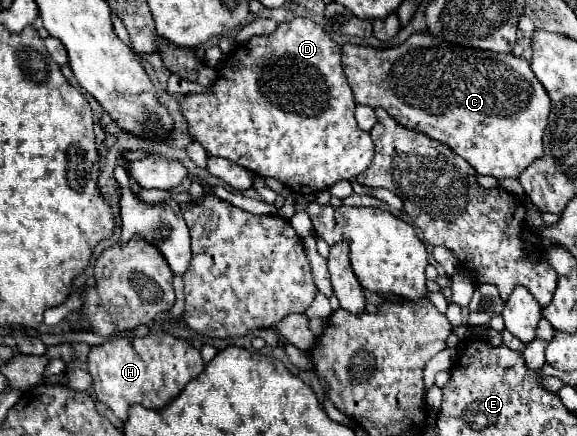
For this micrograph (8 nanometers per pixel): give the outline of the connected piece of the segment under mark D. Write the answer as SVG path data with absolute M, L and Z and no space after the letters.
M296 17L290 23L278 25L274 33L270 33L270 35L254 35L245 44L238 45L237 48L226 57L222 71L218 71L218 79L214 83L214 91L212 93L188 93L180 101L180 109L182 109L182 113L184 113L184 117L188 119L188 125L190 125L188 127L190 135L196 141L200 141L202 147L210 155L224 157L224 159L232 159L236 165L240 165L240 167L244 167L244 169L248 169L248 171L252 171L256 175L274 177L280 183L284 183L288 189L292 189L294 193L298 193L298 195L314 195L316 191L330 189L340 179L354 179L354 177L358 177L358 173L366 171L366 167L374 159L374 143L370 139L370 133L362 131L356 125L356 119L354 119L354 107L356 107L356 103L354 103L350 85L348 85L346 75L344 75L342 65L340 65L340 45L334 43L322 31L320 25L316 25L308 17Z

